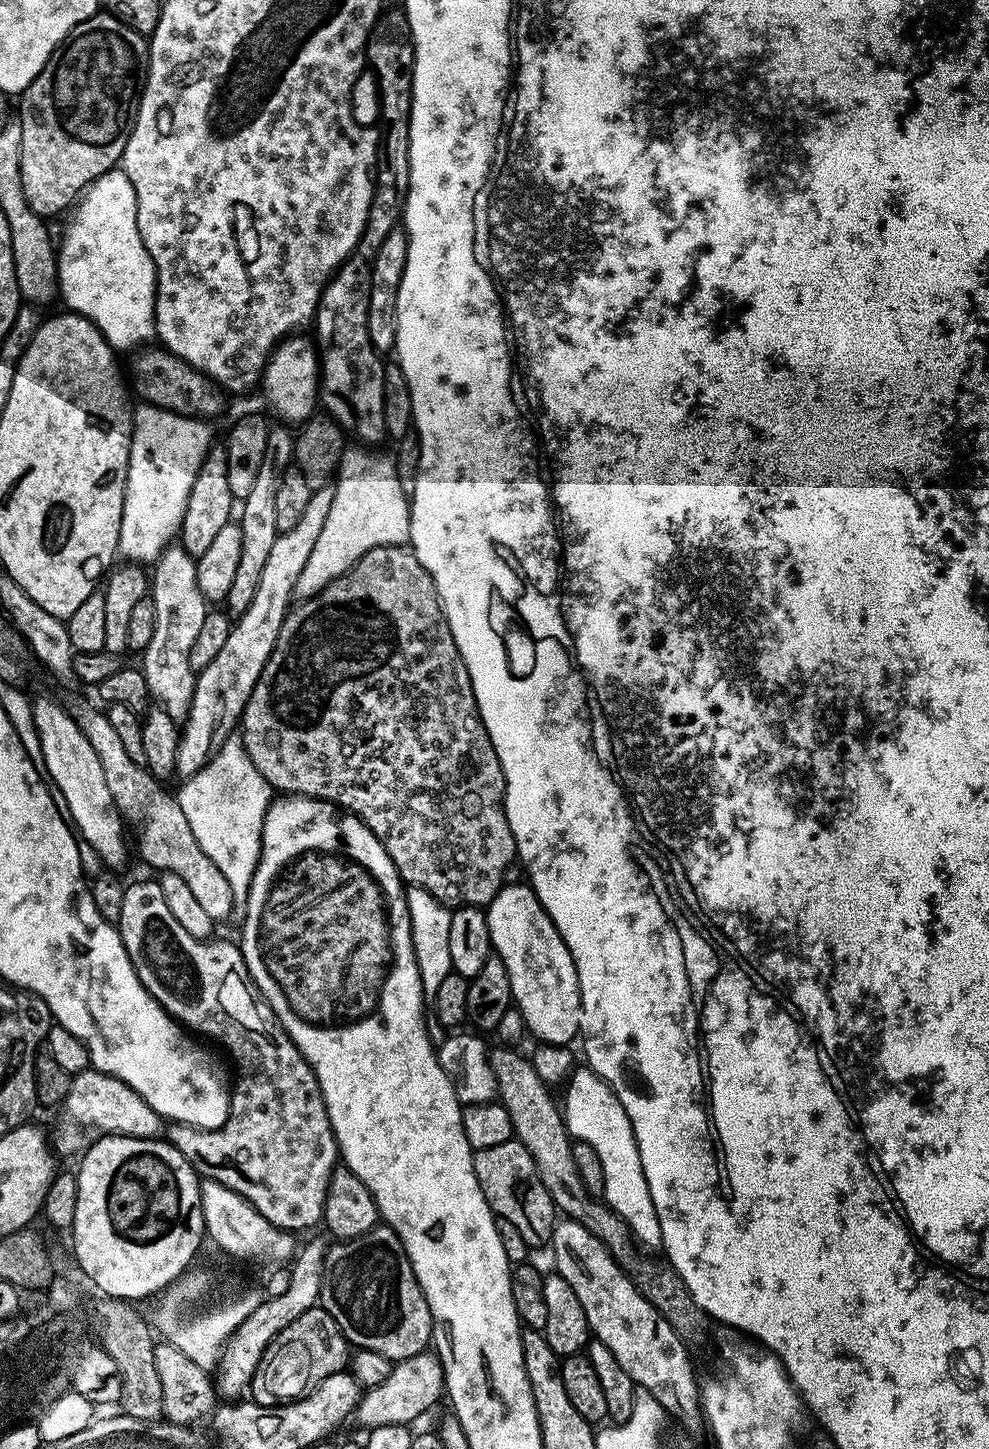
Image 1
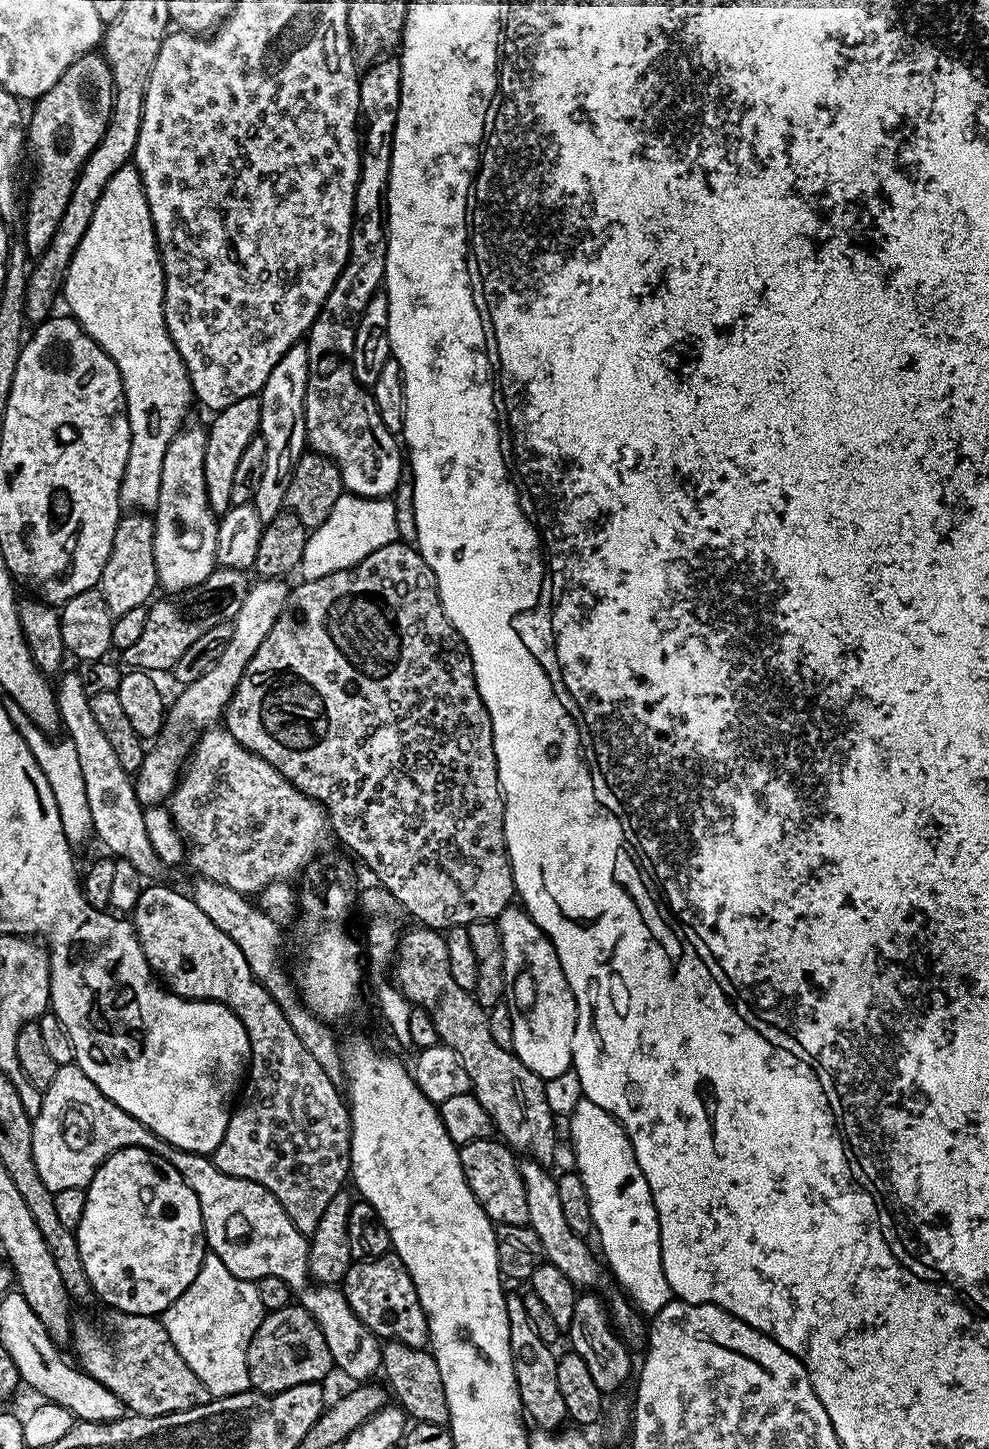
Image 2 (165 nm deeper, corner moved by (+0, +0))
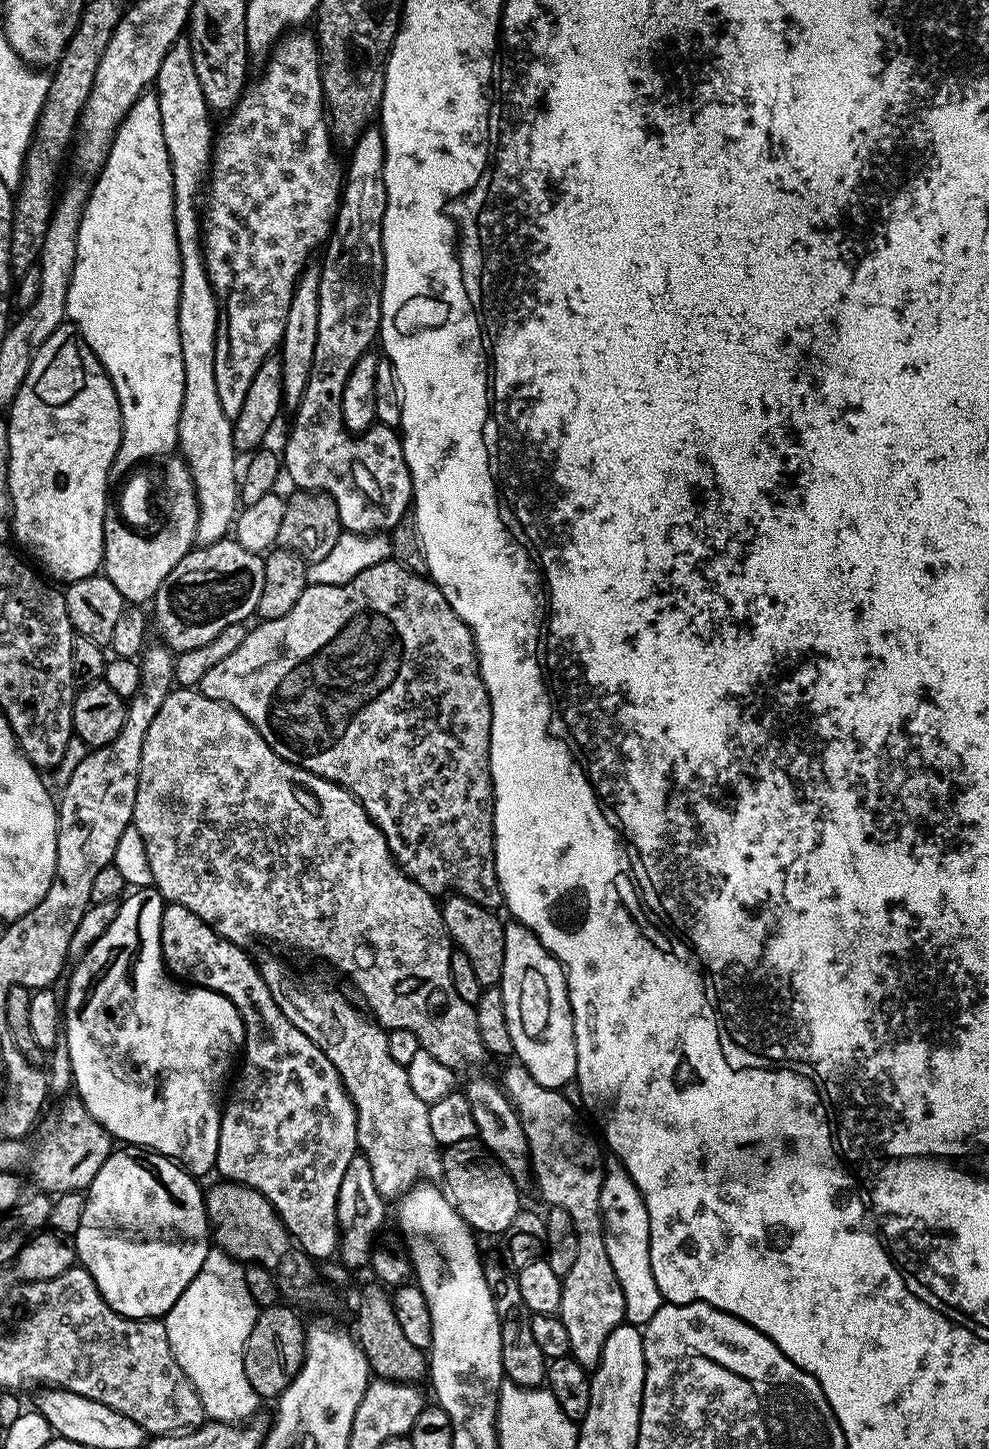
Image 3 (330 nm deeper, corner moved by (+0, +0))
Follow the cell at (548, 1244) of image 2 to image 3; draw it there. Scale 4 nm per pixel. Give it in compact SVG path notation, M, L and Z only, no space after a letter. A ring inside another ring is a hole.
M472 1076L462 1085L466 1102L470 1102L470 1111L474 1113L476 1136L485 1150L510 1174L517 1186L533 1179L532 1159L528 1153L526 1130L522 1130L522 1122L516 1113L516 1106L504 1093L503 1087L486 1076Z

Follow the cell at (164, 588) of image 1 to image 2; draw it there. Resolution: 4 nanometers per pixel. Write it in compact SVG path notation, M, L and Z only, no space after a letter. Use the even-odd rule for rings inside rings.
M185 426L177 432L175 438L170 442L170 446L166 446L166 458L162 458L162 478L160 479L160 489L158 490L158 502L154 509L154 523L156 530L154 532L154 566L156 567L156 582L161 589L165 588L165 593L175 594L185 592L187 588L198 586L198 582L206 582L206 578L210 578L210 574L216 571L218 565L216 563L216 551L218 550L218 516L213 512L210 502L206 498L206 470L204 463L206 462L206 440L208 438L207 431L203 427L191 428Z

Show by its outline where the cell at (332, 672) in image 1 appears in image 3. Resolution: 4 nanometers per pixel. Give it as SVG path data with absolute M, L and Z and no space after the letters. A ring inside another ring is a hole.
M389 558L378 562L378 566L370 566L370 570L362 570L362 574L350 578L350 582L346 582L345 584L309 584L308 587L302 590L302 595L298 597L298 602L294 602L294 607L292 607L287 614L282 614L282 618L260 620L257 625L257 628L255 628L255 626L249 627L248 633L246 634L246 642L242 642L242 646L238 646L238 650L234 650L234 654L222 658L222 662L218 662L218 666L213 666L213 668L204 675L202 682L198 686L200 693L206 698L214 698L218 702L228 704L234 710L238 710L238 714L242 714L242 718L249 720L254 726L254 730L258 730L258 734L262 734L262 738L266 738L270 750L274 750L274 754L278 754L278 758L282 758L302 770L310 770L310 774L318 774L322 778L326 778L330 782L342 786L346 791L351 792L352 797L363 806L368 817L374 821L380 833L386 838L388 849L392 852L392 857L395 858L396 865L402 869L411 880L418 882L418 886L422 886L422 890L426 890L430 895L437 898L443 897L445 894L465 896L470 902L478 902L478 906L482 906L483 908L499 909L504 903L504 895L498 882L498 870L496 869L496 835L494 834L494 826L492 825L494 822L494 802L496 801L495 796L492 794L492 775L490 774L492 707L490 706L490 698L484 685L484 679L480 673L480 657L476 655L476 639L472 637L472 631L466 626L466 622L462 622L460 615L450 606L450 602L446 602L446 594L442 594L440 587L427 575L412 572L409 568L402 567L397 560Z

